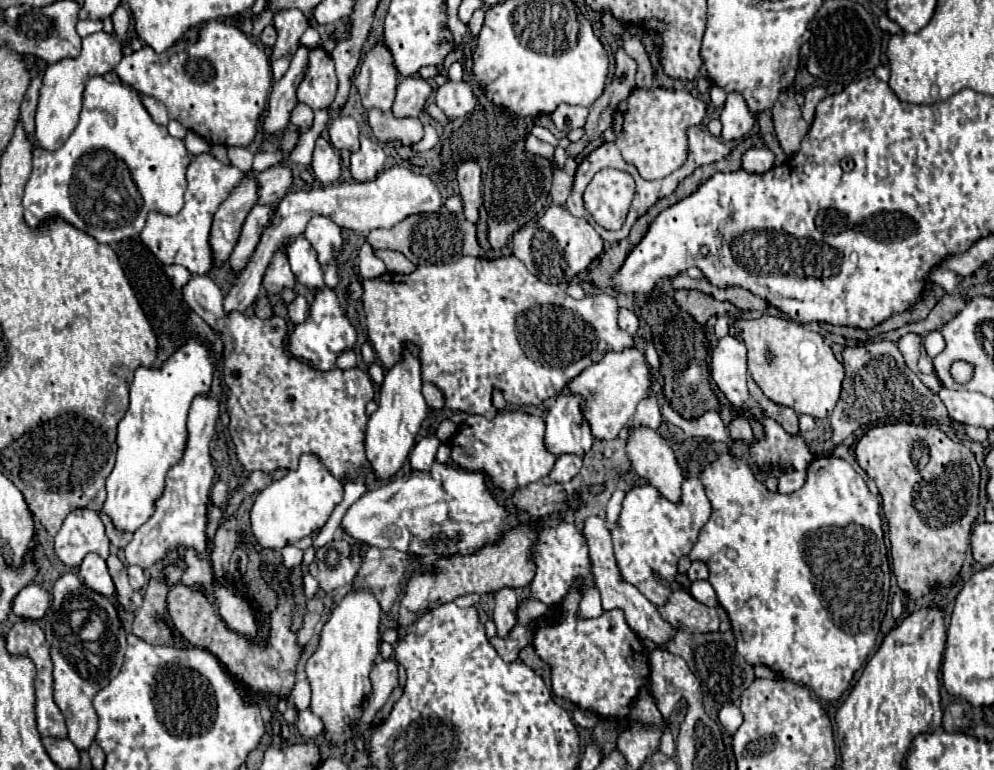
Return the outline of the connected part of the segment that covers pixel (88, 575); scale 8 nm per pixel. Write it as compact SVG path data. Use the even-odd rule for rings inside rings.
M90 553L84 557L84 561L78 567L78 577L96 593L104 595L104 597L112 597L114 595L114 583L112 577L106 569L106 561L102 557L98 557L96 553Z

